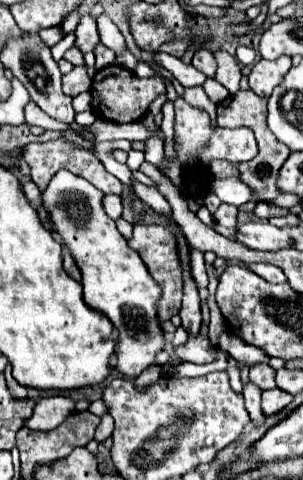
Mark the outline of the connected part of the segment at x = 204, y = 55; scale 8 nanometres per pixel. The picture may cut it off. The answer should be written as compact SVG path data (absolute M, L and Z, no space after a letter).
M199 50L199 52L195 52L195 56L193 56L193 66L197 68L197 70L201 70L207 78L215 78L213 76L213 72L217 70L217 64L215 64L215 60L213 60L213 54L209 52L209 50Z

